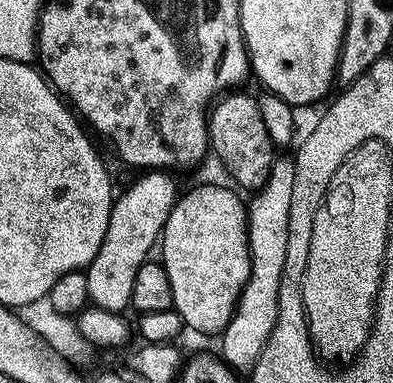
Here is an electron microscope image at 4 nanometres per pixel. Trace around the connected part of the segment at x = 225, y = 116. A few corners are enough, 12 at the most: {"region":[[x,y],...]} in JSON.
{"region":[[255,96],[217,100],[208,139],[241,190],[263,189],[278,149]]}

